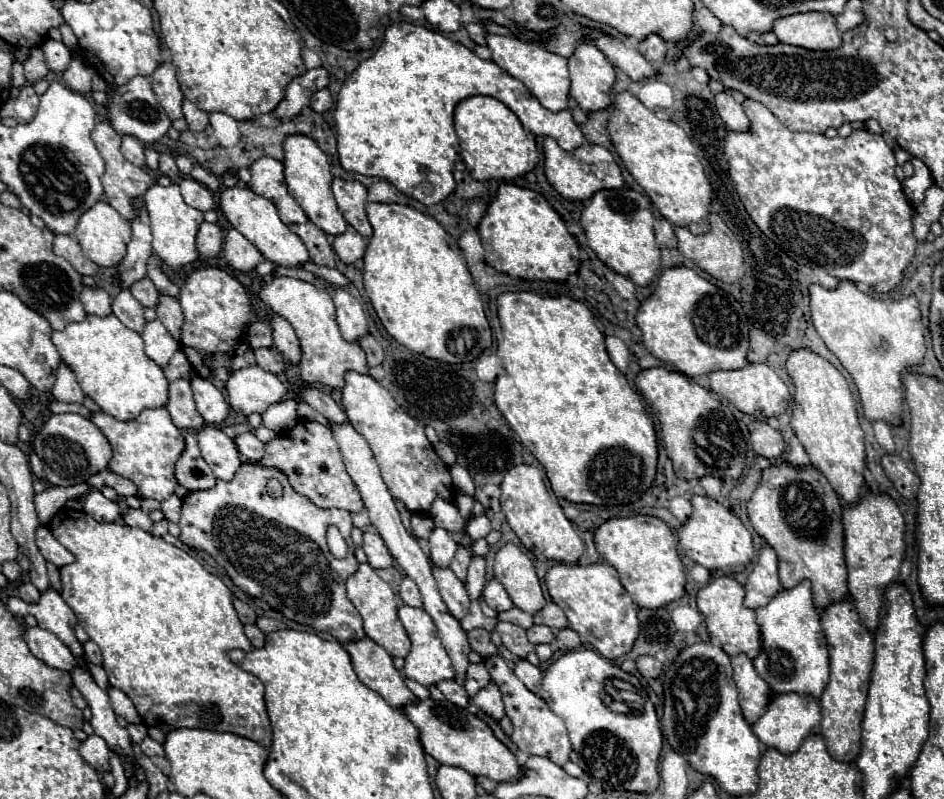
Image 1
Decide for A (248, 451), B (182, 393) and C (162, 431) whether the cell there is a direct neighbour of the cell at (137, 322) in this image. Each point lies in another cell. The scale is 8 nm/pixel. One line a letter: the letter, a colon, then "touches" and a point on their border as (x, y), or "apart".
A: apart
B: apart
C: apart

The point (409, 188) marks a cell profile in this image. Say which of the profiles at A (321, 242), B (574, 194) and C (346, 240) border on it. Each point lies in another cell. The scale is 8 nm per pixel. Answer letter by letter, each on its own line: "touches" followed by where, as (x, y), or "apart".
A: apart
B: touches (561, 147)
C: apart

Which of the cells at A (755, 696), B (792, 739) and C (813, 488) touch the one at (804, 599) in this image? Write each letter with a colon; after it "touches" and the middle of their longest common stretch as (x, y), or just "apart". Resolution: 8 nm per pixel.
A: touches (762, 678)
B: touches (798, 693)
C: touches (810, 591)

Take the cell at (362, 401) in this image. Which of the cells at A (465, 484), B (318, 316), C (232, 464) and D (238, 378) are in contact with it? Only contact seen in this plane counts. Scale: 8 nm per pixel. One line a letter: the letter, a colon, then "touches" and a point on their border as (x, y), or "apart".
A: touches (451, 480)
B: touches (346, 371)
C: apart
D: apart

